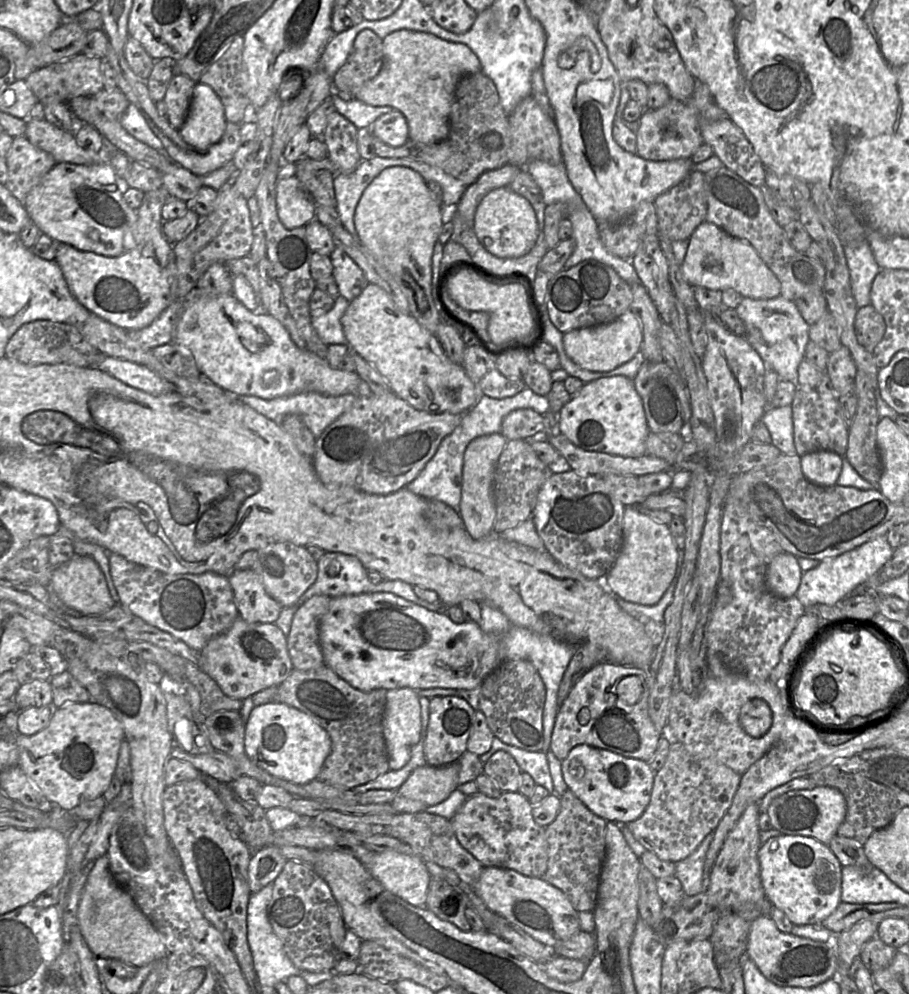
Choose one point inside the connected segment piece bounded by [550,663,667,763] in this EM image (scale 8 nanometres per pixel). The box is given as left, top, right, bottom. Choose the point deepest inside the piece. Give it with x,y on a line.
592,714

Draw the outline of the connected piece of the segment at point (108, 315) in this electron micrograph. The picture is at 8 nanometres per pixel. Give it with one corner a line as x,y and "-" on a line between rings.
144,199
137,210
138,218
133,227
136,245
118,257
105,257
93,252
80,251
64,243
59,245
55,262
61,268
72,295
90,313
120,328
137,331
149,326
172,303
170,289
175,277
175,256
172,245
163,234
164,204
165,202

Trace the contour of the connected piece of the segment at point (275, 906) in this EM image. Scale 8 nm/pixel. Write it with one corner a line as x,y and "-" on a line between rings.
287,860
273,883
267,914
292,963
309,972
334,972
334,966
341,958
340,946
348,928
327,882
310,865

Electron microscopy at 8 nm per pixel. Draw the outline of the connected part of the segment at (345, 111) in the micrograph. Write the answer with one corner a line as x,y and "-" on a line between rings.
335,91
329,99
332,100
336,111
358,129
370,128
376,119
394,110
389,106
370,106
356,98
344,101
336,95

